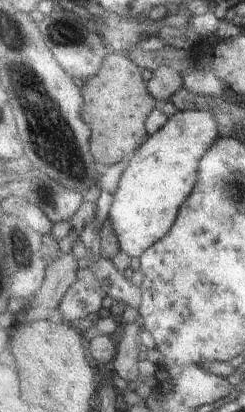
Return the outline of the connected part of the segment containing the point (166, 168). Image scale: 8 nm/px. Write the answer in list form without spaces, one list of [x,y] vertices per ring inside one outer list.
[[[210,110],[179,111],[170,117],[170,121],[160,133],[152,135],[142,145],[142,149],[138,151],[138,157],[124,172],[116,194],[115,204],[108,213],[120,243],[120,251],[125,252],[130,257],[141,258],[146,251],[156,243],[161,242],[173,230],[181,214],[181,207],[188,201],[199,182],[202,158],[221,137],[218,126],[217,117]]]

